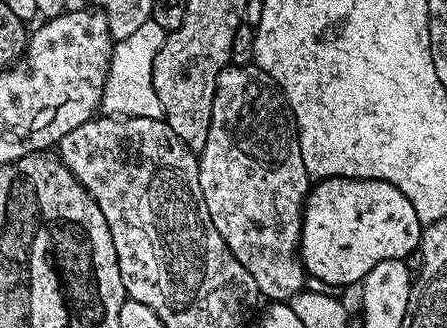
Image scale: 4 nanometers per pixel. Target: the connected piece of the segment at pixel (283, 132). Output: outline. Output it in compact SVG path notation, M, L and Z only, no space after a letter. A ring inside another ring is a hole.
M231 64L220 72L212 100L208 140L198 154L198 175L200 192L204 192L204 204L208 204L208 216L212 216L216 232L220 232L232 256L236 256L252 280L256 280L259 295L270 302L286 302L292 295L299 294L308 279L302 264L300 239L302 212L312 179L304 168L304 156L300 156L298 125L294 122L294 113L272 76L264 73L258 65Z

